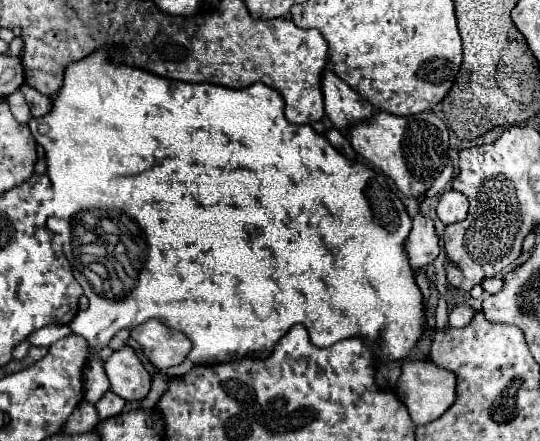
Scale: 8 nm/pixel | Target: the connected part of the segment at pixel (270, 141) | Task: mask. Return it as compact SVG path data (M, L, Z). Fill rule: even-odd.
M99 55L95 59L83 59L83 63L75 63L75 67L67 67L67 75L63 81L63 91L59 91L57 99L53 99L53 109L45 117L31 119L29 129L39 145L45 149L47 159L47 175L53 183L53 215L61 221L69 223L67 227L57 227L63 239L63 253L73 267L73 275L83 287L85 297L89 299L89 307L79 311L75 319L69 323L73 333L79 333L87 339L91 347L91 357L85 369L85 401L97 403L109 391L109 379L103 371L103 361L95 357L95 353L107 347L109 339L121 331L131 329L135 325L145 323L147 319L159 319L167 327L181 331L191 341L191 353L187 355L195 365L215 365L229 361L233 355L237 357L255 357L265 359L273 353L275 343L295 325L301 323L309 331L309 339L315 347L331 347L337 341L361 337L376 348L379 354L373 354L378 363L395 362L401 365L401 375L395 385L395 395L403 399L411 419L415 425L427 425L439 419L453 403L455 403L455 375L439 367L431 355L415 357L415 347L425 333L425 307L423 293L415 283L415 271L409 265L409 257L405 253L405 241L411 231L411 217L407 215L401 199L389 189L385 177L365 163L347 159L339 153L325 135L319 135L309 125L293 125L287 123L283 115L283 99L281 95L263 85L253 83L245 89L227 89L211 83L183 83L169 81L147 71L135 71L135 67L111 67L111 63L103 63ZM45 123L47 133L39 133L39 125Z

